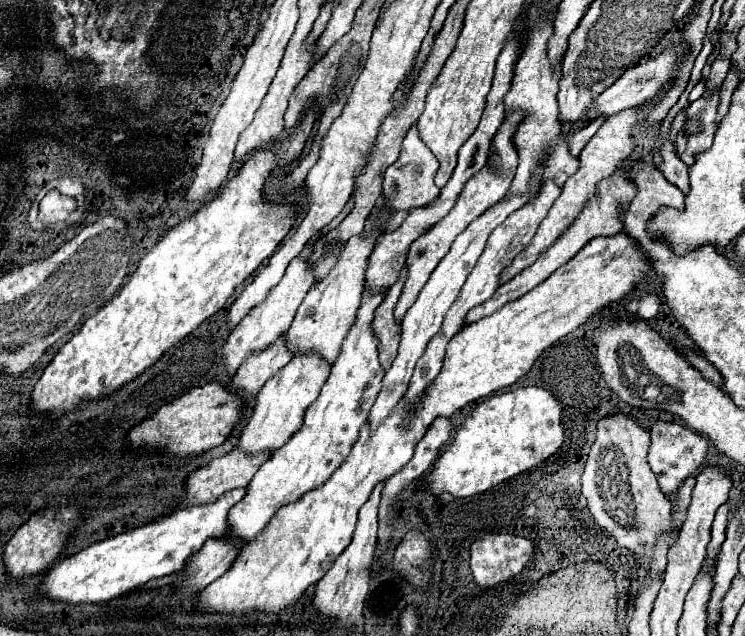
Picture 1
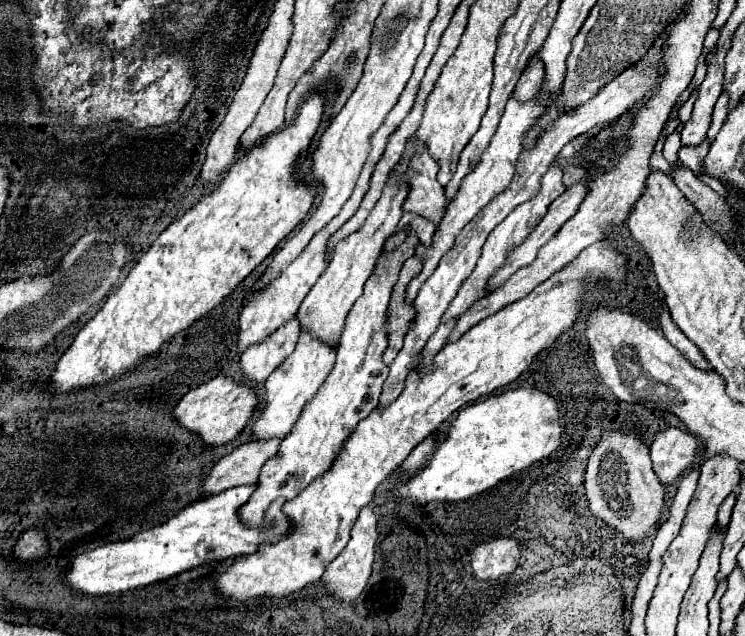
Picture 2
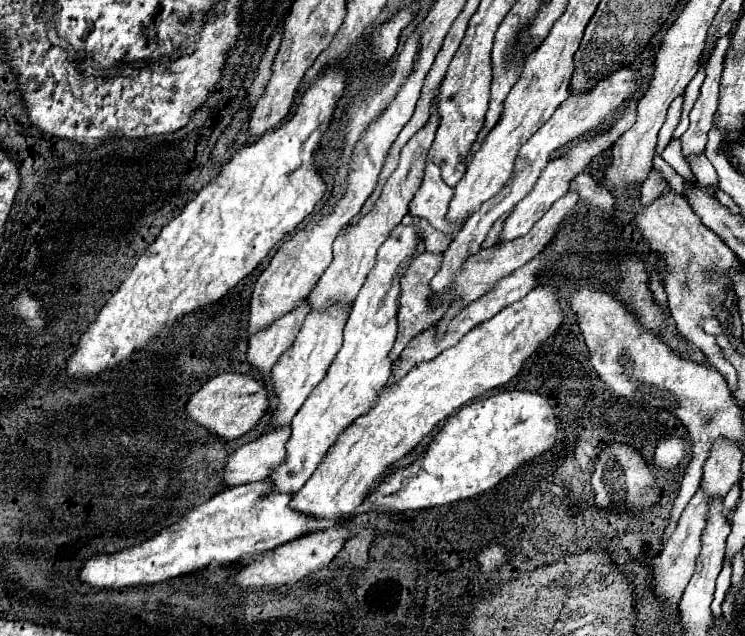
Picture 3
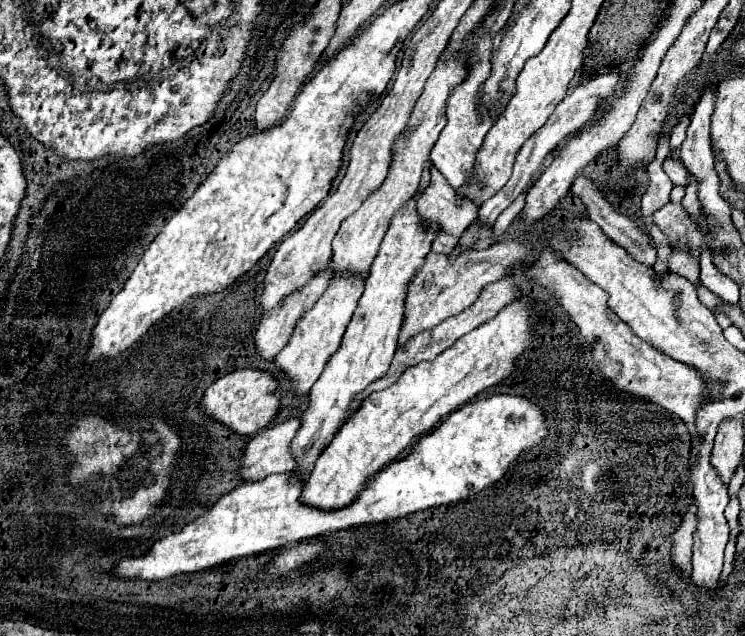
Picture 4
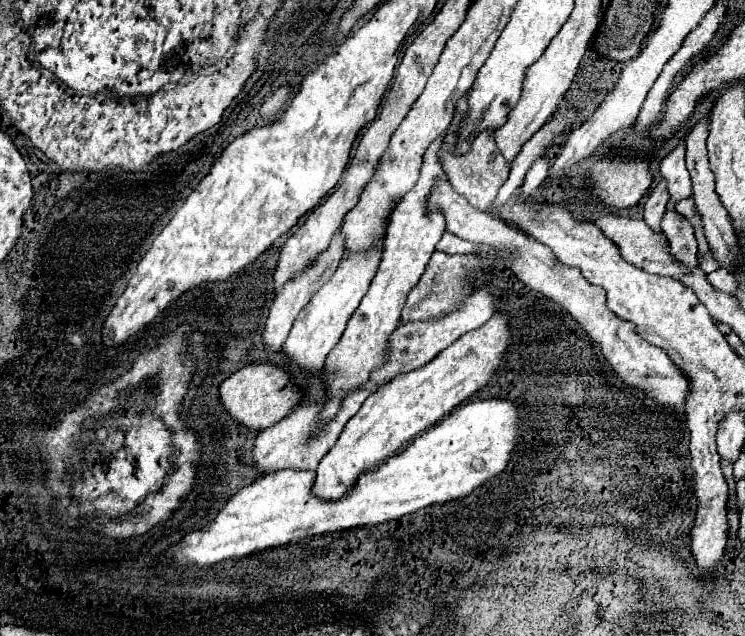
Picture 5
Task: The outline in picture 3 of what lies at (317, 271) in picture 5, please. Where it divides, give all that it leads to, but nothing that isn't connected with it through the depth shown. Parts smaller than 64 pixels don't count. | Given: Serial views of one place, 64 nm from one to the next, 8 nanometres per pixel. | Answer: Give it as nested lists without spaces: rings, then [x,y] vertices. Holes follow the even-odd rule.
[[[308,296],[288,312],[288,316],[282,316],[280,320],[274,320],[264,332],[256,332],[256,336],[250,338],[248,348],[248,362],[258,374],[266,374],[272,370],[276,360],[284,350],[288,350],[294,342],[294,336],[304,322],[308,314]]]

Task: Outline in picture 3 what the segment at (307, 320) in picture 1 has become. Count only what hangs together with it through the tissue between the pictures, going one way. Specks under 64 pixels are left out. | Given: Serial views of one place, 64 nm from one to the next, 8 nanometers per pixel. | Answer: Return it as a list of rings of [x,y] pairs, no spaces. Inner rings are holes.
[[[440,88],[434,92],[434,98],[432,98],[430,120],[402,148],[402,152],[400,152],[400,164],[390,174],[390,178],[386,180],[386,184],[382,188],[382,194],[376,200],[376,204],[372,206],[372,210],[368,214],[364,214],[358,222],[344,224],[344,228],[340,230],[340,236],[336,236],[336,240],[334,240],[334,260],[326,268],[326,272],[320,276],[316,288],[312,290],[310,304],[312,304],[314,310],[326,306],[330,300],[352,302],[356,298],[356,294],[360,292],[360,288],[362,288],[368,272],[374,266],[376,252],[378,252],[380,244],[388,238],[388,232],[408,214],[408,204],[412,202],[412,196],[416,194],[416,188],[420,188],[420,172],[424,170],[426,154],[428,154],[428,150],[430,150],[432,142],[434,142],[434,134],[436,134],[436,128],[440,124],[440,116],[438,116],[438,110],[436,110],[438,92],[440,92]]]

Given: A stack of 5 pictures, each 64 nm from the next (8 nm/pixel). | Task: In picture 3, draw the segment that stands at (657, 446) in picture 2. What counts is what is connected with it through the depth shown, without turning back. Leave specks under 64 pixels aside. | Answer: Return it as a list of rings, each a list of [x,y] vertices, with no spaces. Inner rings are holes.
[[[670,436],[670,438],[666,438],[662,444],[658,444],[654,462],[656,462],[656,466],[660,466],[660,468],[674,470],[674,468],[682,462],[684,454],[686,454],[686,444],[684,444],[684,440],[678,438],[678,436]]]

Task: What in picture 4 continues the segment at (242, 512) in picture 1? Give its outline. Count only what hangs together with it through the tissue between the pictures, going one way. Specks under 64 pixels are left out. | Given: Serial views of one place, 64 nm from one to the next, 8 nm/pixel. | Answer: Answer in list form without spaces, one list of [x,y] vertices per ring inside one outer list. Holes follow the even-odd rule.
[[[416,196],[404,206],[404,212],[392,216],[392,224],[380,244],[378,256],[372,262],[370,276],[366,280],[366,290],[358,300],[358,306],[352,314],[352,320],[344,332],[342,344],[328,358],[328,366],[320,374],[318,382],[310,390],[310,406],[302,412],[302,424],[292,440],[292,452],[296,454],[296,462],[300,464],[298,472],[306,478],[310,476],[316,458],[330,444],[334,434],[340,428],[344,418],[350,418],[350,402],[362,392],[370,382],[382,378],[392,362],[392,354],[396,350],[400,324],[404,318],[404,298],[410,282],[420,272],[432,242],[440,234],[440,224],[426,222],[416,212]]]

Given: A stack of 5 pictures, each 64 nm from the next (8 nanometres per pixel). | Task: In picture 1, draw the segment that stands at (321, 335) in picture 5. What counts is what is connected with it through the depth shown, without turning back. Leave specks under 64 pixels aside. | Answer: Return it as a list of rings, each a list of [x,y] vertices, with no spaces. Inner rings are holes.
[[[294,356],[288,366],[284,366],[282,372],[272,376],[272,380],[268,380],[258,392],[256,408],[240,434],[238,448],[244,452],[274,452],[282,444],[286,444],[284,440],[288,440],[296,432],[296,428],[300,428],[306,408],[318,398],[320,388],[330,376],[330,368],[332,366],[324,364],[320,356]]]

